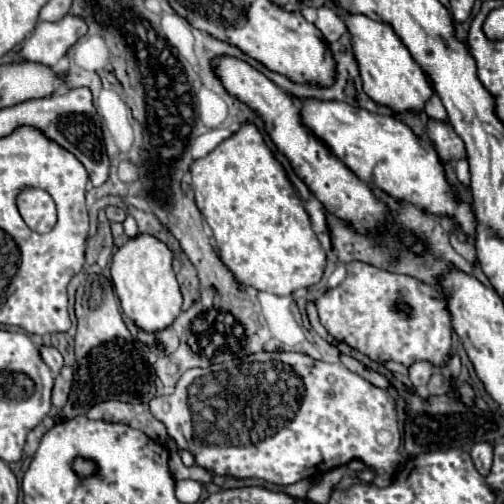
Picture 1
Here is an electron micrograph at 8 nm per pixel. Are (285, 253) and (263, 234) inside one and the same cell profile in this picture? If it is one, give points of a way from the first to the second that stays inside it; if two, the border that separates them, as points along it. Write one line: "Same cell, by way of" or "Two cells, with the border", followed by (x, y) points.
Same cell, by way of (280, 251), (276, 236)

